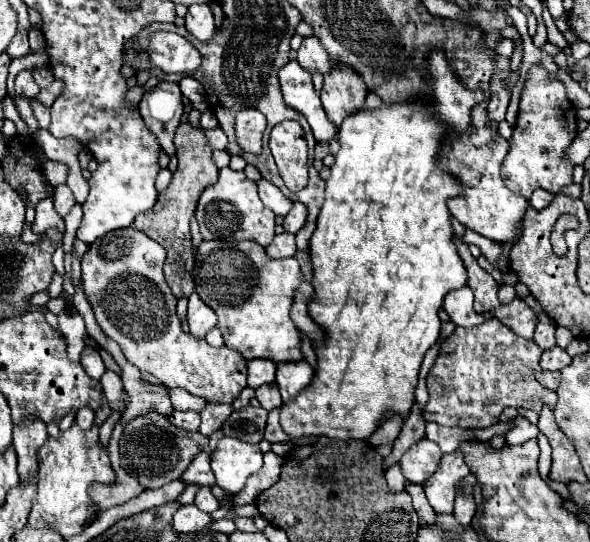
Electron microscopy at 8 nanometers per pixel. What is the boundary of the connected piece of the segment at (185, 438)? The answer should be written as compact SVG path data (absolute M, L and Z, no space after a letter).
M148 413L130 421L124 427L120 439L120 455L124 469L128 469L128 473L134 473L146 489L158 489L174 479L180 479L200 451L202 443L198 443L192 433L176 429L164 415L158 413Z

